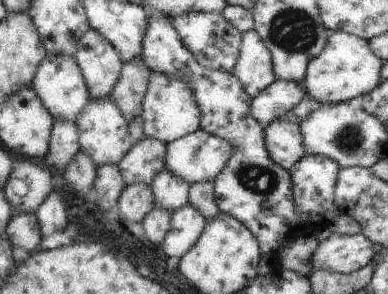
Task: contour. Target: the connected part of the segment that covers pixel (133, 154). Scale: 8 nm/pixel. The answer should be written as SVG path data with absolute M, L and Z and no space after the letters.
M143 136L120 157L117 169L125 185L136 181L150 184L152 175L165 167L164 163L165 144Z

